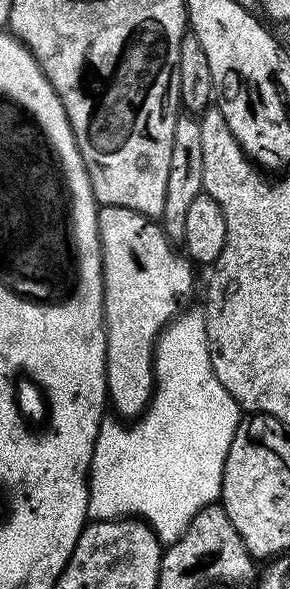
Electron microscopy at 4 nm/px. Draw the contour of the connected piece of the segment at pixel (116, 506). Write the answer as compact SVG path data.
M199 307L191 308L181 311L176 319L171 320L156 340L156 356L152 359L156 386L148 409L129 424L116 418L105 418L100 424L88 467L89 517L92 520L142 520L156 531L164 546L172 544L183 534L198 510L219 501L226 454L232 439L238 434L239 428L236 427L242 417L240 405L230 398L212 369L204 313Z

